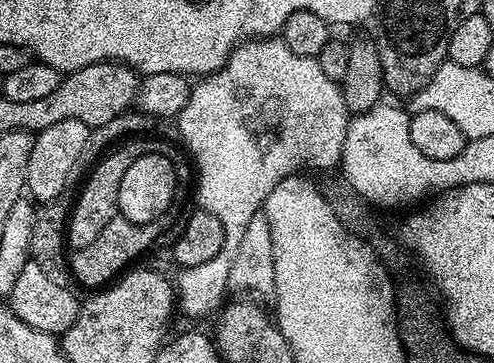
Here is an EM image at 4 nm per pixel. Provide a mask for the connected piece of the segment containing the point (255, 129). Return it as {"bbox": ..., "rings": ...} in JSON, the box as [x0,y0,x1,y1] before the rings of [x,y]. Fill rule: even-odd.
{"bbox":[176,37,346,318],"rings":[[[259,37],[238,44],[220,70],[201,76],[191,86],[188,105],[184,105],[182,112],[176,116],[176,124],[182,134],[181,142],[196,168],[197,206],[212,213],[212,217],[224,225],[226,240],[212,261],[204,261],[204,265],[195,267],[183,267],[177,272],[176,303],[181,314],[183,311],[187,317],[194,318],[199,311],[213,307],[214,303],[223,306],[223,300],[227,298],[225,295],[228,295],[232,259],[248,221],[267,206],[266,198],[279,190],[277,187],[285,181],[286,175],[307,168],[306,159],[310,159],[314,151],[322,151],[322,143],[344,139],[342,115],[346,111],[341,86],[324,77],[317,58],[309,59],[292,53],[281,37]]]}

